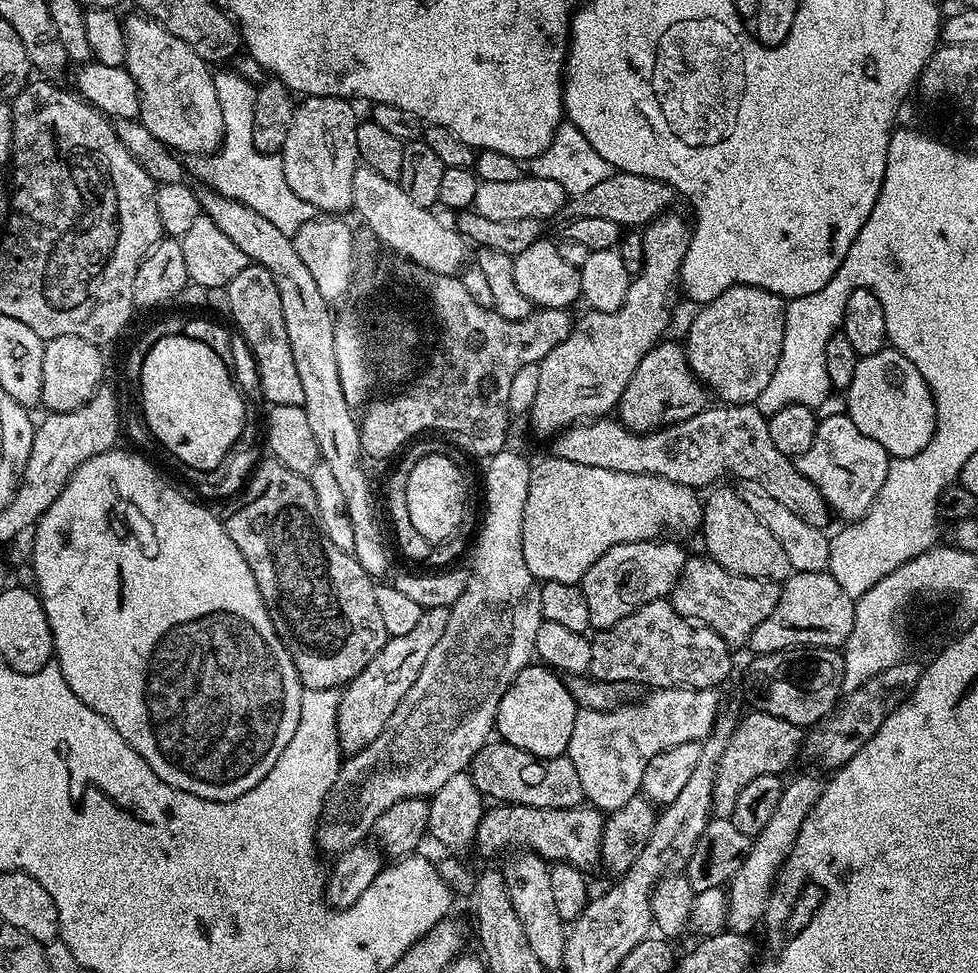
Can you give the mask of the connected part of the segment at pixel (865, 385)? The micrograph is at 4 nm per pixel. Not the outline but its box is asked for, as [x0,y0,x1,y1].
[846,346,936,457]

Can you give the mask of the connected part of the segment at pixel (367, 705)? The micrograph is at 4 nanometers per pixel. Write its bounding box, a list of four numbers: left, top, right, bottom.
[336,609,448,753]

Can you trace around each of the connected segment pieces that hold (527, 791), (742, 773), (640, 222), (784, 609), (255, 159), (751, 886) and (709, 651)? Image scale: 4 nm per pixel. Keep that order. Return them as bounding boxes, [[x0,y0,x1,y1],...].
[[470,742,582,808],[712,711,802,817],[566,171,672,228],[747,572,855,654],[192,68,316,236],[726,776,825,934],[588,599,733,689]]

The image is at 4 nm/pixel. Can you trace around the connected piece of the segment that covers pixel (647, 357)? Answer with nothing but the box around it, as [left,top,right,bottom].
[614,339,710,432]

